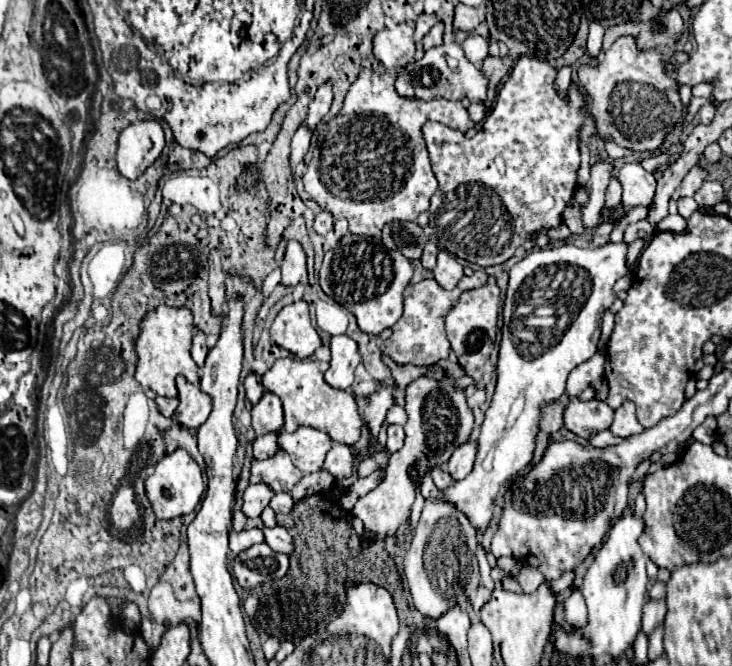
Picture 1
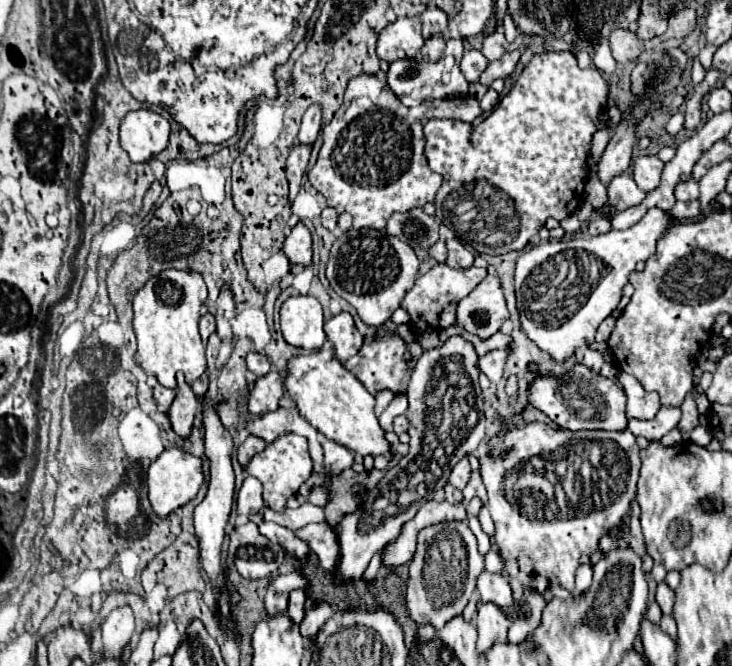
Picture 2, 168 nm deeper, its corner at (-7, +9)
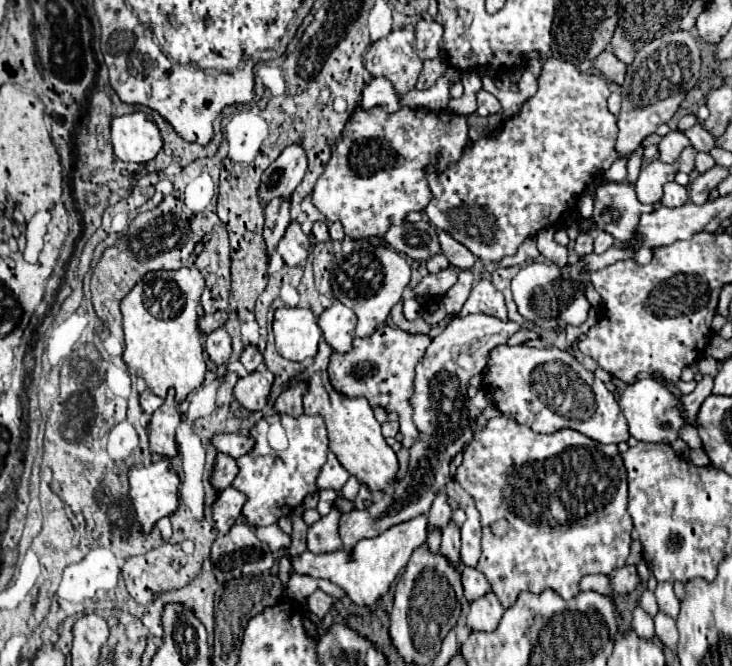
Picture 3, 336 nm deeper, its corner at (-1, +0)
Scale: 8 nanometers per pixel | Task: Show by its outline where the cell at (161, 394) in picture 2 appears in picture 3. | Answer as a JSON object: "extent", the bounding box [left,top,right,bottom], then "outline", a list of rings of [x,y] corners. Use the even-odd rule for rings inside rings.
{"extent":[139,391,163,415],"outline":[[[143,391],[139,401],[141,401],[141,409],[145,411],[145,415],[153,415],[153,413],[161,407],[161,403],[163,403],[161,397],[155,397],[155,395],[149,393],[149,391]]]}

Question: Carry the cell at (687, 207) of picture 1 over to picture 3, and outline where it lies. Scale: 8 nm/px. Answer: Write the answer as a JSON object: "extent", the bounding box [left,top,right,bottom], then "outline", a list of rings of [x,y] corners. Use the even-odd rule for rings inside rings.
{"extent":[661,183,689,207],"outline":[[[667,183],[665,187],[663,187],[663,199],[661,199],[661,203],[665,205],[665,207],[681,207],[681,205],[685,205],[689,201],[689,195],[687,195],[687,187],[683,187],[683,185],[679,185],[679,183]]]}

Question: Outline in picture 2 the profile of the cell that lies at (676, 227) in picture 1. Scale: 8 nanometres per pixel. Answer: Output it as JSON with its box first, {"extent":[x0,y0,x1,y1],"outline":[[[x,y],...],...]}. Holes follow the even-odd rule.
{"extent":[669,200,699,220],"outline":[[[691,200],[691,202],[677,202],[671,210],[669,210],[669,214],[671,216],[675,216],[677,220],[689,220],[689,218],[695,218],[695,216],[699,216],[699,200]]]}

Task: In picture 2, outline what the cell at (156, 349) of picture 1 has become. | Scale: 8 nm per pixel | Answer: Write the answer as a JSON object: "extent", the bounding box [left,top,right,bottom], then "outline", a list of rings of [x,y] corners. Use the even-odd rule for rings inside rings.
{"extent":[133,270,207,388],"outline":[[[165,270],[151,278],[133,298],[133,328],[137,336],[137,364],[153,374],[165,388],[175,388],[175,374],[183,372],[185,382],[193,384],[207,370],[205,344],[199,336],[199,310],[207,300],[203,276],[193,270]]]}

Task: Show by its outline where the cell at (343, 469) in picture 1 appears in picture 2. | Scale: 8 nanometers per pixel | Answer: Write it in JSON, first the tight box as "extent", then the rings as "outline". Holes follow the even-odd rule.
{"extent":[319,434,353,478],"outline":[[[319,434],[319,442],[323,446],[323,468],[329,478],[339,476],[343,470],[349,470],[353,466],[353,454],[347,448],[325,438],[323,434]]]}

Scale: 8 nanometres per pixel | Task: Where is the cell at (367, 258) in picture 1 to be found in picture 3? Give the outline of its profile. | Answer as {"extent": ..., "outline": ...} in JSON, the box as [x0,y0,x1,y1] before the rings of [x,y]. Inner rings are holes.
{"extent":[331,239,411,337],"outline":[[[345,239],[341,243],[341,251],[335,253],[333,269],[331,269],[331,287],[337,301],[347,305],[357,315],[357,337],[369,337],[377,325],[381,325],[395,303],[401,301],[405,287],[409,285],[411,269],[407,261],[389,247],[373,247],[369,241]]]}

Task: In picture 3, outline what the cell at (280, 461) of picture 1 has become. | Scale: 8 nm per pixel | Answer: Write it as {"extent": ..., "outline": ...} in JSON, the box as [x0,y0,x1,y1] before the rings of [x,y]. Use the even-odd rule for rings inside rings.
{"extent":[233,415,327,527],"outline":[[[271,415],[263,417],[253,429],[255,447],[247,455],[237,459],[239,475],[233,487],[247,495],[243,515],[253,527],[275,525],[279,517],[291,515],[297,505],[303,503],[305,495],[317,491],[315,479],[327,457],[327,431],[319,415],[291,417],[291,415]]]}

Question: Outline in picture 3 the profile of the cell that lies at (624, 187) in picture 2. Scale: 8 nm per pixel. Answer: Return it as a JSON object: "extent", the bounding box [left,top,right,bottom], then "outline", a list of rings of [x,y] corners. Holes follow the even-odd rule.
{"extent":[593,181,653,241],"outline":[[[605,181],[597,189],[597,203],[593,211],[593,221],[599,229],[609,231],[615,241],[629,239],[637,231],[641,213],[653,211],[651,205],[639,203],[633,185]]]}

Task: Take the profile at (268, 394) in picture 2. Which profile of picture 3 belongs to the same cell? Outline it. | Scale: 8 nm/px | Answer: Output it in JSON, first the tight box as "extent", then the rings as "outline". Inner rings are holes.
{"extent":[235,369,273,411],"outline":[[[267,369],[255,371],[237,381],[235,399],[247,411],[261,411],[267,405],[271,387],[273,387],[273,373]]]}

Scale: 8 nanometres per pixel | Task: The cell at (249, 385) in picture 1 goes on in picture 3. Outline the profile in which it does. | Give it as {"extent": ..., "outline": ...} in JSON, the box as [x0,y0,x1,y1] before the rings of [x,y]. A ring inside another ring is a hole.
{"extent":[239,345,263,373],"outline":[[[249,345],[249,347],[243,349],[239,361],[241,361],[243,367],[247,369],[247,373],[253,373],[253,371],[257,371],[257,367],[263,363],[263,355],[261,355],[261,351],[259,351],[257,347],[251,347],[251,345]]]}

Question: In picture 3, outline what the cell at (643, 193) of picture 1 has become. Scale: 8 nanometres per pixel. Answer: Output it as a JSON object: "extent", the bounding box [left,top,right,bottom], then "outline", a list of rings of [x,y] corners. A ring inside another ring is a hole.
{"extent":[635,159,679,205],"outline":[[[659,159],[643,165],[641,173],[639,173],[639,179],[635,183],[635,191],[637,191],[637,199],[641,203],[647,203],[647,205],[653,205],[657,201],[661,201],[661,195],[663,195],[663,185],[667,181],[673,181],[675,173],[679,171],[679,165],[677,163],[661,163]]]}

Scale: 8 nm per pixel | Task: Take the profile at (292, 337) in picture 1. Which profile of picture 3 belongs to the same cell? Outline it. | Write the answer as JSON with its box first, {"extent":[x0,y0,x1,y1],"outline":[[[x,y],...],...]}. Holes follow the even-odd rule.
{"extent":[273,307,321,361],"outline":[[[281,307],[275,311],[273,321],[277,351],[291,361],[305,361],[317,355],[321,329],[317,317],[309,309]]]}

